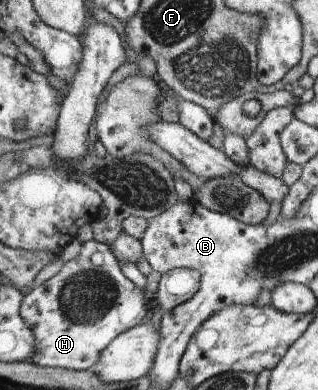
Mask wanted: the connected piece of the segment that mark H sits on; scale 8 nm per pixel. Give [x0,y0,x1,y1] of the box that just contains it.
[20,239,147,370]

